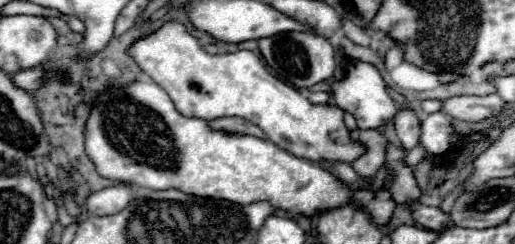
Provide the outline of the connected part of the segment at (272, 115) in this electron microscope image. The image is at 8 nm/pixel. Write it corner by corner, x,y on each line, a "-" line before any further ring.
167,23
147,39
133,43
129,53
143,73
167,91
177,111
185,117
199,117
205,121
241,117
263,129
267,139
281,149
315,163
353,163
361,153
365,153
365,145
351,139
351,133
341,119
343,113
337,105
313,105
295,87
273,77
251,51
207,55
183,25

